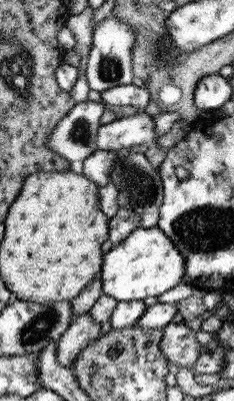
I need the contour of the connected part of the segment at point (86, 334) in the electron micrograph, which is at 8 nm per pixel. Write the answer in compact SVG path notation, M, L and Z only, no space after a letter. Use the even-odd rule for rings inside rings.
M89 311L77 315L56 343L57 360L65 368L72 368L77 355L86 345L100 337L100 326L101 323L96 323Z

